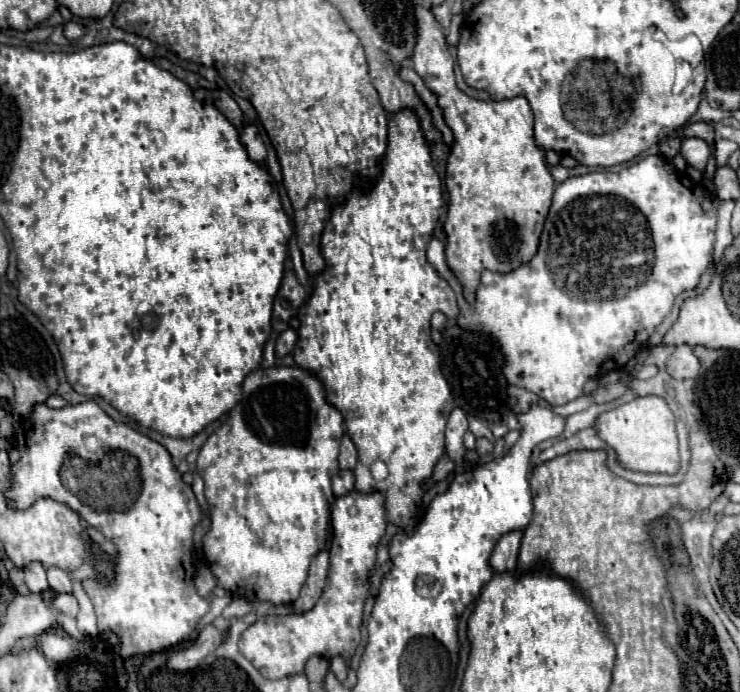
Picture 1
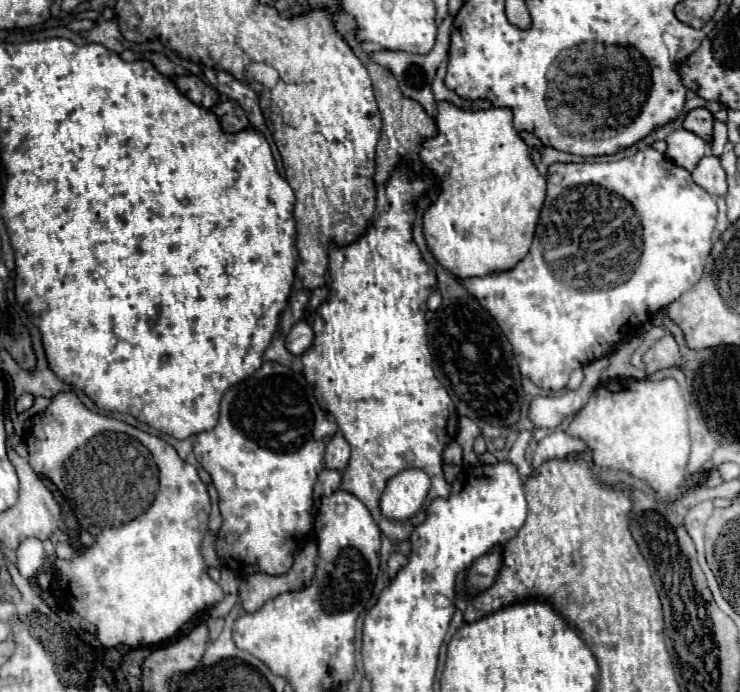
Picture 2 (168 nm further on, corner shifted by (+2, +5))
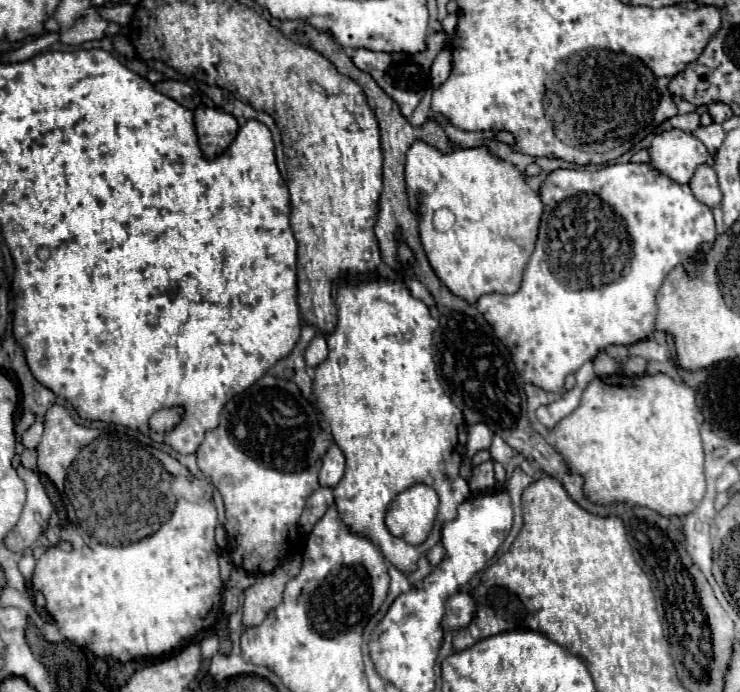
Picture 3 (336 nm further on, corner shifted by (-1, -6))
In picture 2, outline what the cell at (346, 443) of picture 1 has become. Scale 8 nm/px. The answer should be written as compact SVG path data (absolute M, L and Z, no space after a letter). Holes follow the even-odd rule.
M337 432L325 448L325 466L341 472L349 462L349 454L351 454L351 448L347 440L343 438L341 432Z

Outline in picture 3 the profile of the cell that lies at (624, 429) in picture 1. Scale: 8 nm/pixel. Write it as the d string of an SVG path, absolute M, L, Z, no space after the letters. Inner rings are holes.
M610 375L594 379L586 387L580 407L572 415L564 417L552 433L556 439L556 449L562 453L564 461L572 471L578 471L584 477L584 491L588 491L588 497L592 501L626 501L628 505L648 507L664 517L682 517L696 509L706 491L704 453L700 441L700 423L696 415L698 405L694 389L684 383L676 383L668 375Z

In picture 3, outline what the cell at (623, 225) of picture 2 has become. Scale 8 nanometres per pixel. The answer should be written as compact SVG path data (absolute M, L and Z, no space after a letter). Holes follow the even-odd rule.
M616 163L616 165L608 165L600 171L556 169L542 183L540 197L542 197L542 203L544 203L544 215L542 215L542 225L540 225L542 227L542 231L540 231L542 241L534 249L534 253L532 253L532 257L526 265L520 289L512 295L500 295L500 293L482 295L476 303L476 307L488 319L488 323L492 323L492 329L494 329L496 337L510 351L510 357L516 363L516 369L520 371L524 381L528 381L528 383L532 383L532 385L548 391L548 393L558 393L558 391L564 389L566 375L576 373L586 361L592 361L606 347L610 347L610 345L626 345L628 347L628 345L632 345L636 341L642 341L644 337L652 335L654 321L656 321L656 311L658 311L658 307L656 307L658 289L662 287L666 275L678 265L684 265L692 273L702 269L702 265L706 261L702 245L704 243L712 245L716 241L716 223L714 223L712 209L694 197L690 185L680 185L680 183L672 181L668 175L664 175L662 171L652 167L650 163Z

